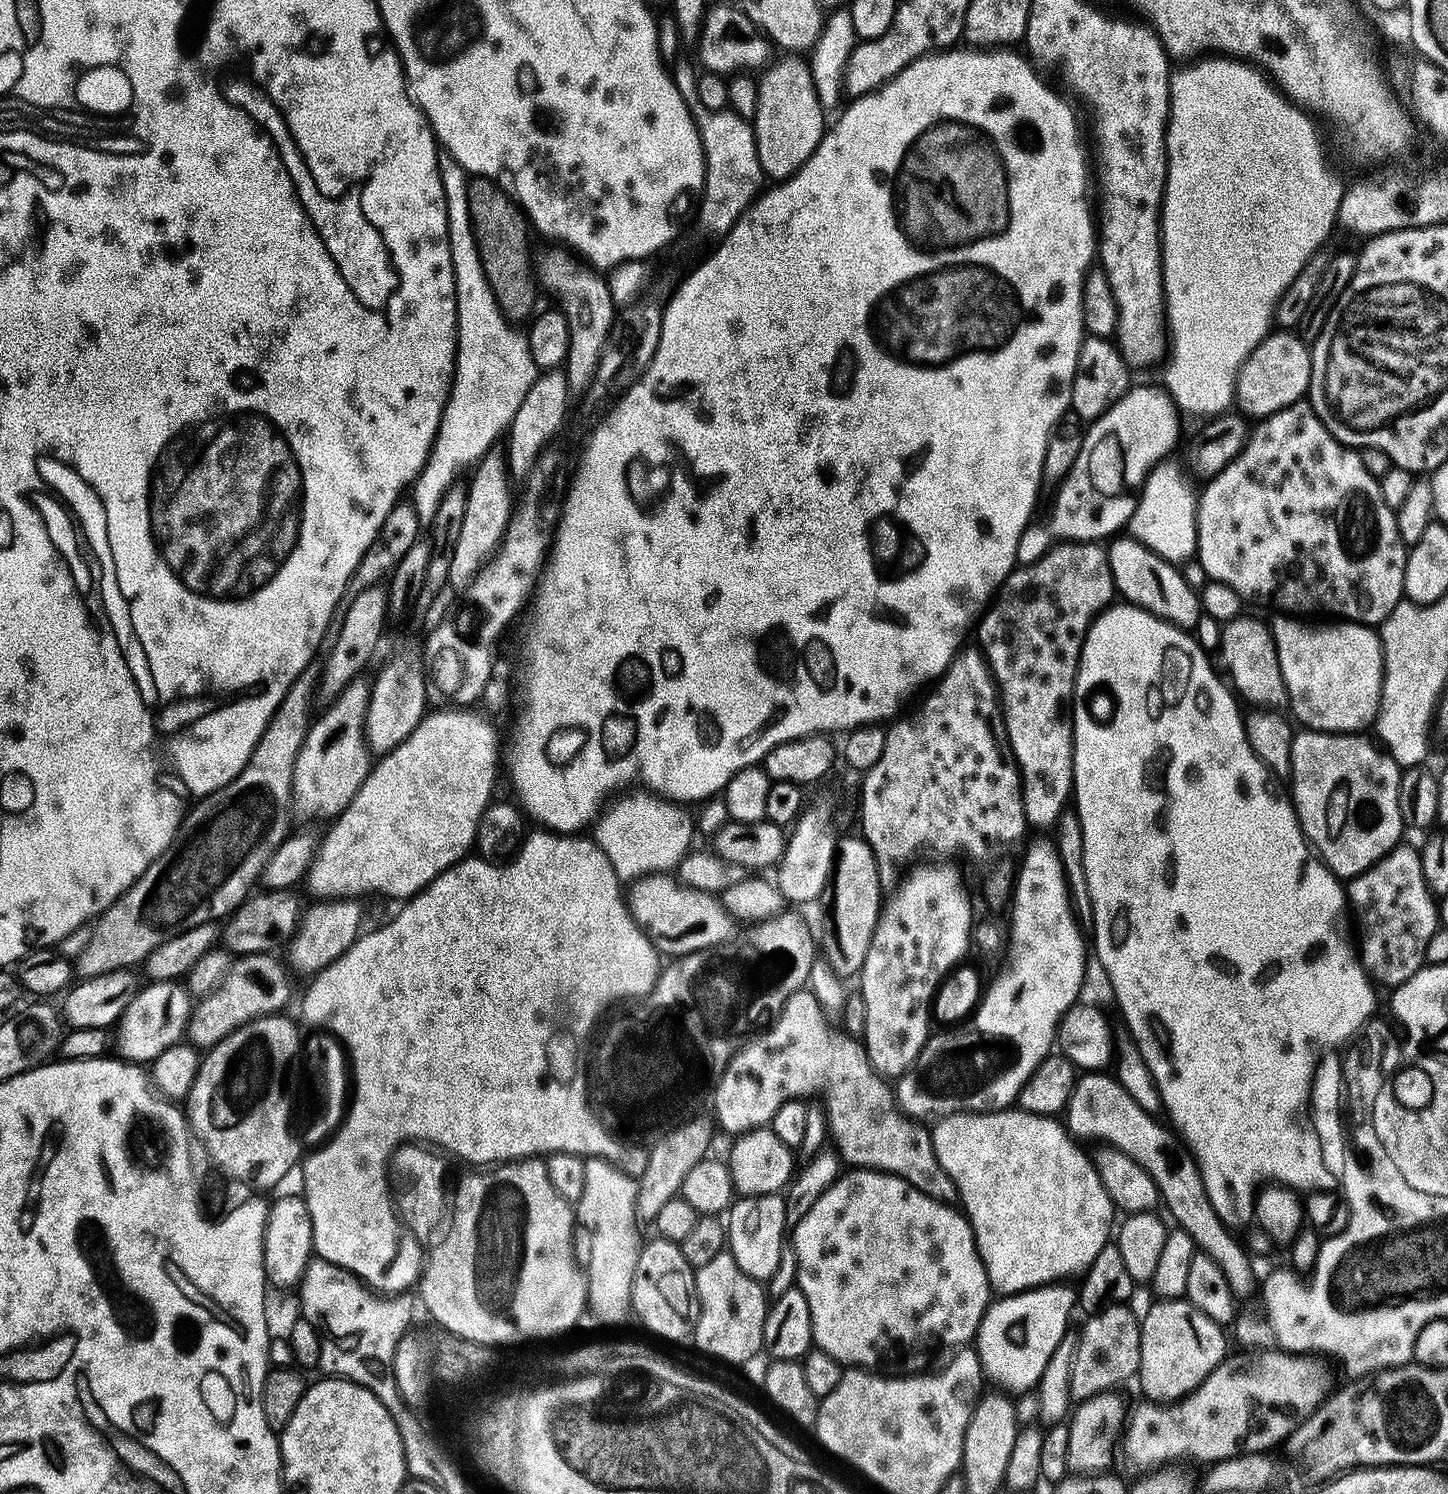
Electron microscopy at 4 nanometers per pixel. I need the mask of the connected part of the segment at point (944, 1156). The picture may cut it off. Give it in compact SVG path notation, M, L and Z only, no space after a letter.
M1009 1110L1007 1112L990 1112L987 1114L959 1114L946 1117L931 1129L934 1150L938 1154L938 1162L942 1162L942 1170L954 1178L954 1186L960 1191L960 1204L972 1225L972 1232L976 1235L976 1245L980 1251L982 1262L986 1266L988 1280L992 1283L993 1293L1005 1296L1019 1296L1021 1292L1033 1292L1035 1288L1045 1288L1048 1284L1059 1284L1071 1281L1071 1276L1083 1277L1085 1272L1094 1266L1094 1258L1102 1254L1104 1248L1109 1247L1114 1236L1114 1225L1117 1223L1118 1209L1113 1204L1110 1194L1106 1194L1106 1186L1102 1186L1102 1178L1098 1174L1091 1155L1083 1152L1071 1132L1059 1119L1050 1116L1035 1116L1023 1110Z

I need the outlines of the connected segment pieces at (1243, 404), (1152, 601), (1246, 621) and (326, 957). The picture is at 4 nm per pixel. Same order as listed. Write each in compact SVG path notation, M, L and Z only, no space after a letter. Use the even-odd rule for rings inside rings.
M1274 332L1240 369L1236 386L1239 411L1252 420L1268 419L1307 397L1312 384L1312 354L1309 345L1292 332Z
M1116 538L1107 545L1110 558L1110 570L1114 574L1116 591L1121 597L1125 596L1127 603L1134 608L1140 608L1159 620L1167 620L1169 624L1185 630L1195 630L1202 619L1202 600L1197 589L1191 588L1186 582L1183 571L1177 565L1166 562L1158 554L1154 554L1145 544L1131 538Z
M1244 614L1227 621L1223 629L1219 655L1224 656L1224 664L1232 675L1231 687L1238 693L1239 699L1245 705L1253 704L1251 707L1256 710L1287 709L1290 704L1288 687L1284 681L1282 666L1278 662L1276 639L1272 637L1271 627L1260 620L1251 620Z
M328 898L323 902L316 902L312 912L305 911L299 928L287 949L291 971L296 974L301 972L302 975L308 976L307 978L312 978L325 966L338 962L338 958L345 956L362 935L360 927L364 924L364 908L360 904L363 903L352 898L347 900ZM290 959L292 959L292 964Z

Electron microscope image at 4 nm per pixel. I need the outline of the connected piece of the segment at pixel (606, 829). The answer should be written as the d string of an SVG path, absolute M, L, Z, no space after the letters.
M647 790L636 791L621 795L621 800L612 809L609 807L594 825L595 842L606 858L610 858L610 866L614 866L621 882L675 873L694 848L694 820L688 817L687 807L673 804Z

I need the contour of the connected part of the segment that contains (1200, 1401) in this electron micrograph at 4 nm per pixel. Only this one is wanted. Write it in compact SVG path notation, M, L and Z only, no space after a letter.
M1260 1350L1255 1354L1244 1354L1248 1356L1236 1356L1224 1361L1218 1366L1218 1370L1214 1370L1214 1374L1210 1374L1210 1378L1206 1378L1206 1382L1202 1382L1202 1386L1198 1386L1196 1392L1191 1392L1185 1400L1179 1400L1176 1404L1153 1404L1151 1402L1143 1402L1137 1408L1131 1409L1128 1422L1122 1437L1122 1456L1128 1459L1128 1464L1138 1474L1154 1473L1159 1469L1169 1466L1179 1465L1180 1460L1197 1460L1200 1464L1208 1464L1207 1466L1215 1466L1223 1462L1223 1460L1238 1460L1241 1456L1259 1456L1261 1454L1271 1453L1271 1448L1283 1445L1291 1438L1296 1431L1304 1425L1314 1413L1319 1410L1320 1405L1328 1399L1330 1395L1330 1387L1328 1388L1328 1380L1324 1377L1324 1372L1315 1364L1315 1359L1309 1358L1304 1354L1289 1354L1279 1350L1271 1350L1272 1352L1264 1352L1268 1350Z

